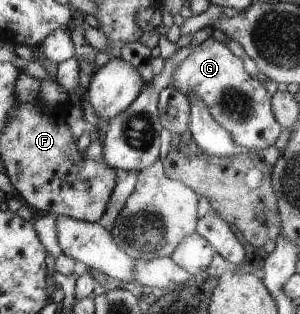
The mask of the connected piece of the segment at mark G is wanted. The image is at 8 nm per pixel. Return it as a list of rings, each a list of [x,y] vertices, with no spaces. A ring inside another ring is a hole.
[[[212,37],[195,46],[193,51],[178,65],[170,86],[186,96],[192,93],[197,94],[209,108],[212,118],[231,134],[236,144],[246,148],[250,153],[274,145],[280,134],[281,124],[276,120],[271,107],[272,95],[264,88],[261,78],[250,76],[244,69],[243,60],[232,54],[226,44]]]

